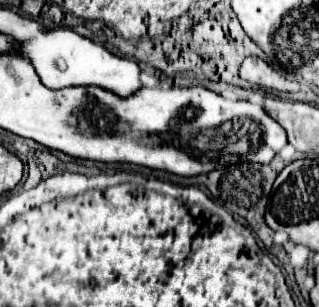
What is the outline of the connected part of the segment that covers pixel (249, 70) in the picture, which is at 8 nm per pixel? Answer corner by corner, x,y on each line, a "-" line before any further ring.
248,56
244,62
242,62
242,68
240,68
240,78
248,80
248,82
254,82
258,86
264,86
264,88
274,88
274,90
280,90
280,92
296,92
300,86
292,80
286,80
284,76
280,76
274,68
270,68
262,58
258,56

